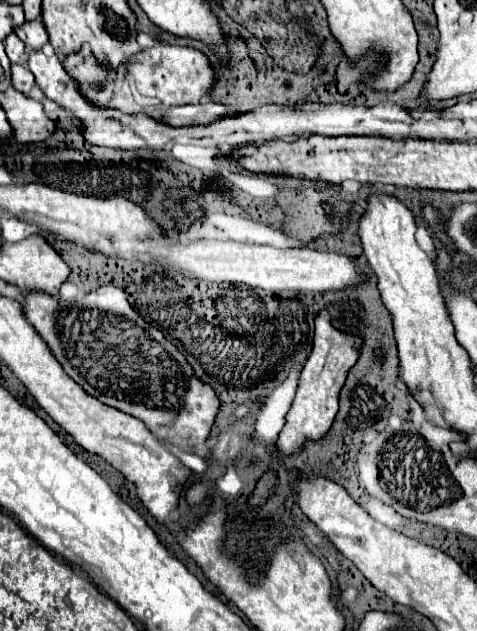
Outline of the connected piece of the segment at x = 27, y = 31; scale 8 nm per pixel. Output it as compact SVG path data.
M38 19L38 21L26 21L22 27L16 29L16 35L24 41L28 53L32 51L40 51L46 43L48 43L48 33L44 29L44 23Z

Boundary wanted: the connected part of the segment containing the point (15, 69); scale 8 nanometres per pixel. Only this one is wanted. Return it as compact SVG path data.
M12 65L12 85L20 93L28 95L28 91L34 87L34 75L32 75L32 71L26 69L26 67L22 67L22 65Z

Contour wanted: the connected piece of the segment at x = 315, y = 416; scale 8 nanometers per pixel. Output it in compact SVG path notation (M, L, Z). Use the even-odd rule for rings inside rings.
M328 305L318 313L314 321L316 323L314 347L298 377L298 387L292 407L286 415L286 423L276 441L276 449L282 455L296 455L304 449L306 441L318 441L328 433L338 413L338 393L344 385L348 371L356 365L356 359L360 357L360 349L364 345L362 335L356 331L340 331L340 327L336 327L338 313L334 313L334 309L336 305Z

